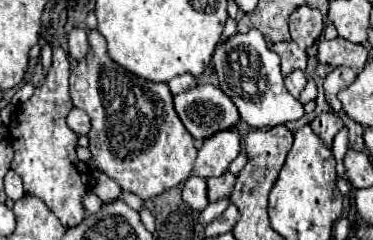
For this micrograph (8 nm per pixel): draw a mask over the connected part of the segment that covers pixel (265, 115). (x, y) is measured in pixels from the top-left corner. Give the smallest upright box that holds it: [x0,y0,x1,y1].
[213,28,305,128]

